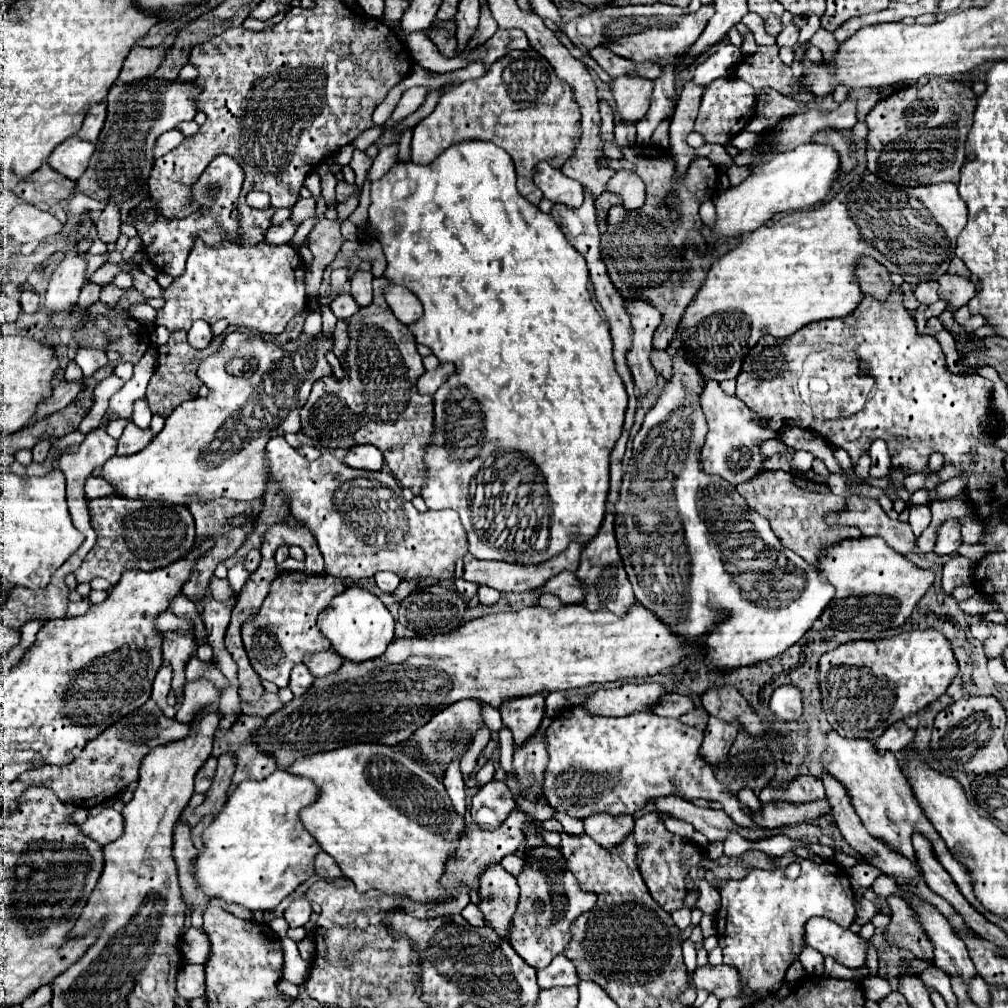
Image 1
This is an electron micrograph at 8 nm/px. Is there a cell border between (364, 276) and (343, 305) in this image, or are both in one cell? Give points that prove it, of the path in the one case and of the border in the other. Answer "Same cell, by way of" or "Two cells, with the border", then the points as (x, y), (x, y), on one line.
Two cells, with the border (348, 289), (350, 294), (353, 296), (353, 299), (355, 299), (355, 301), (359, 304), (360, 308)

